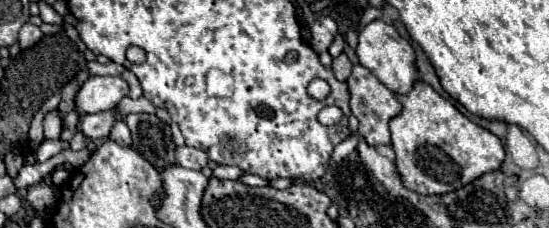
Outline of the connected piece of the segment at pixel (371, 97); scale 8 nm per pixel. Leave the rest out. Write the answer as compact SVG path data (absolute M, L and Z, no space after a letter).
M362 65L352 67L352 73L348 77L348 89L350 89L350 109L352 115L360 121L358 133L360 137L370 145L370 147L380 147L380 145L390 145L390 131L388 123L392 117L396 117L402 111L402 105L396 101L394 93L386 89L368 69Z

